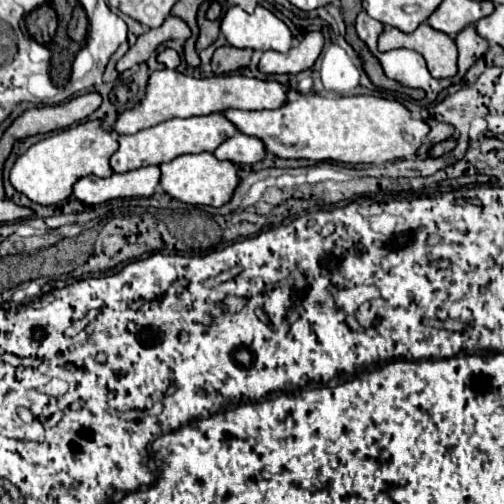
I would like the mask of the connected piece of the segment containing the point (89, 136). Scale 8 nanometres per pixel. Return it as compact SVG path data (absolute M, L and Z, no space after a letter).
M100 119L84 121L76 127L58 131L36 145L32 145L24 155L20 155L10 171L10 181L14 189L24 193L28 199L40 205L56 205L72 195L72 187L78 179L86 175L108 177L112 175L110 157L118 149L118 141L112 131L102 129Z

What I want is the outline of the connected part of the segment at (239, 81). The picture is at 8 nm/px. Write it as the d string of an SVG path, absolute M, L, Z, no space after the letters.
M160 69L150 75L146 97L142 99L142 103L130 111L124 111L118 117L114 131L122 135L132 135L174 117L186 119L196 115L224 113L228 109L246 109L246 111L278 109L286 101L288 101L286 87L278 81L262 81L262 79L252 79L244 75L220 75L220 77L196 79L196 77L186 77L176 69Z

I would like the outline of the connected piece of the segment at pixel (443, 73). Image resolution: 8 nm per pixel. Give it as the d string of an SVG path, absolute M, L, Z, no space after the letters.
M422 23L414 33L402 33L394 27L386 27L378 39L378 51L390 51L400 47L418 51L426 59L430 75L434 79L454 77L458 73L458 49L454 39L450 39L446 33L432 29L428 23Z

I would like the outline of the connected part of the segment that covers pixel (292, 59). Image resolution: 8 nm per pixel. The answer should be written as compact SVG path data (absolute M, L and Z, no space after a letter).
M320 31L308 33L298 45L286 53L264 51L258 69L262 73L300 73L314 65L324 47L324 37Z

